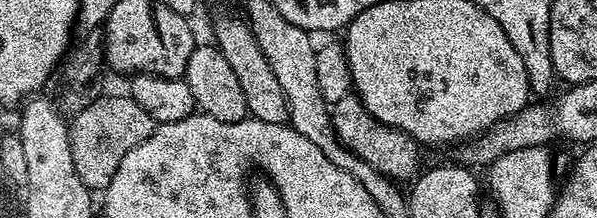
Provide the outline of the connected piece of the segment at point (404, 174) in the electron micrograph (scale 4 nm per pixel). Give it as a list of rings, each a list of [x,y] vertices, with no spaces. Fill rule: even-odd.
[[[350,94],[339,98],[339,102],[332,104],[331,111],[335,134],[341,140],[341,145],[351,150],[363,162],[367,162],[394,182],[402,182],[401,180],[409,182],[418,175],[422,167],[422,145],[400,128],[392,128],[375,119],[357,95]]]

